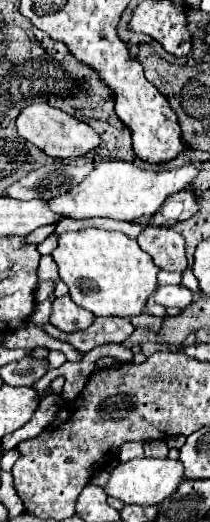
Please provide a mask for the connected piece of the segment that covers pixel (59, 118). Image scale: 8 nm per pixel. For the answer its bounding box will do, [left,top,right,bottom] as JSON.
[16,103,102,159]

